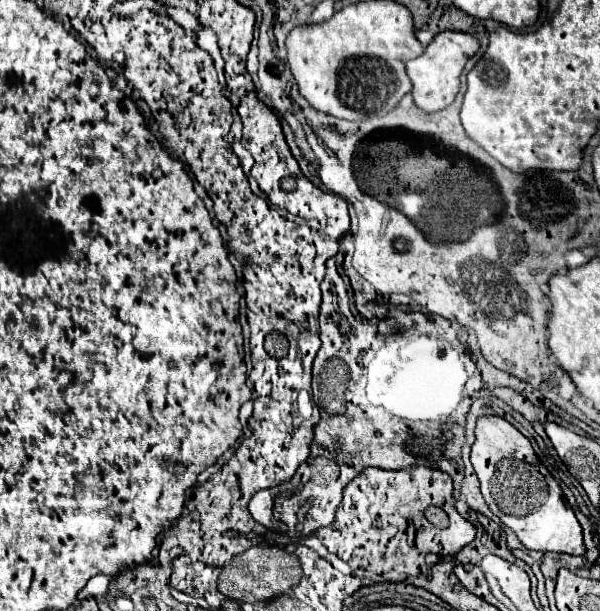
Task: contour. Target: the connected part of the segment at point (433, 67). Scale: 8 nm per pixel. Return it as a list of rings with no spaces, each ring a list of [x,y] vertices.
[[[443,31],[443,33],[435,35],[435,39],[423,47],[423,55],[419,55],[417,59],[411,59],[407,63],[407,75],[413,83],[411,95],[413,95],[415,105],[427,113],[441,111],[447,105],[451,105],[459,91],[459,85],[461,85],[459,75],[461,75],[467,59],[471,55],[475,55],[477,49],[479,49],[479,41],[469,33]]]

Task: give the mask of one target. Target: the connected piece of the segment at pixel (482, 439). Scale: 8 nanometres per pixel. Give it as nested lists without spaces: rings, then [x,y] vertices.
[[[479,417],[475,425],[475,443],[471,447],[471,465],[481,481],[481,493],[489,509],[517,535],[525,549],[557,551],[583,555],[581,525],[563,499],[563,491],[551,473],[537,459],[529,439],[521,435],[503,417]]]

